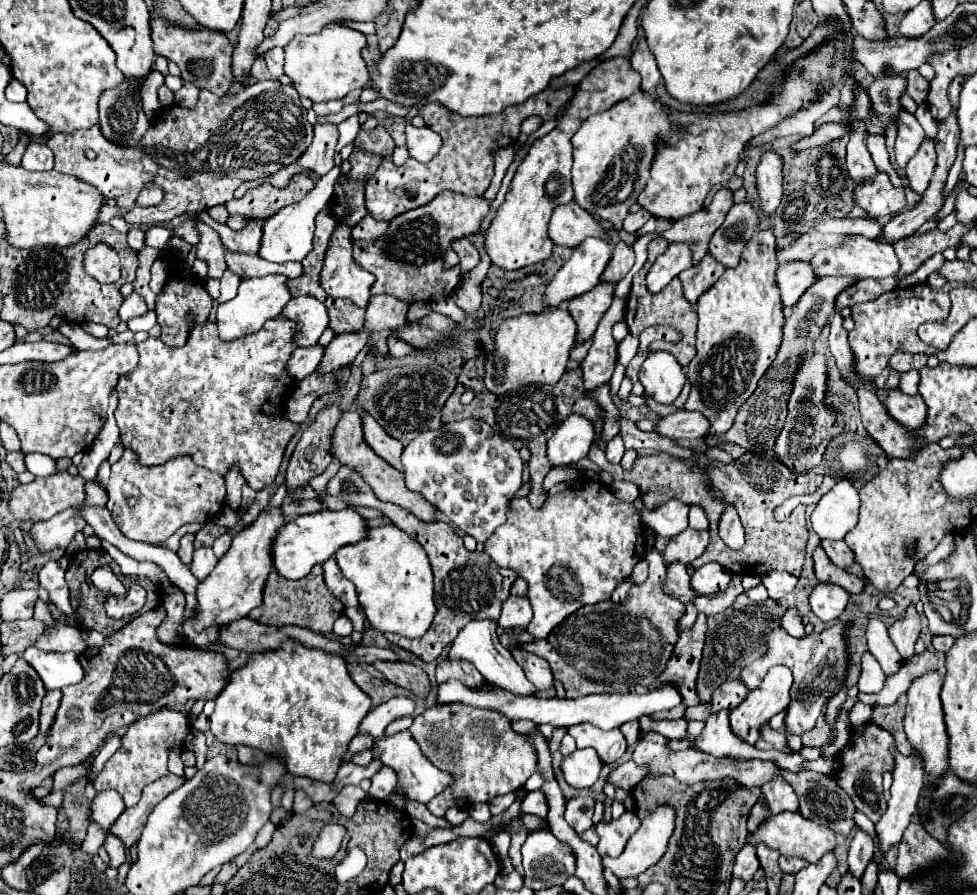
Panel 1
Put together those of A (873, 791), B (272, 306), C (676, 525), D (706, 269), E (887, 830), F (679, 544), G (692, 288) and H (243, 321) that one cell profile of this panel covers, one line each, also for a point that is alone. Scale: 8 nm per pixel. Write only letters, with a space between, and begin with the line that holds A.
A
B H
C
D G
E
F

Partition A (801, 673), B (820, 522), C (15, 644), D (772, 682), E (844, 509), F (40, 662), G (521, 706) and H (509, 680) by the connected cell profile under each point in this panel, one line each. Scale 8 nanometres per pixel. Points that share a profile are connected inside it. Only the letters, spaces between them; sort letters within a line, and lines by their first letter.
A
B E
C
D
F
G
H

